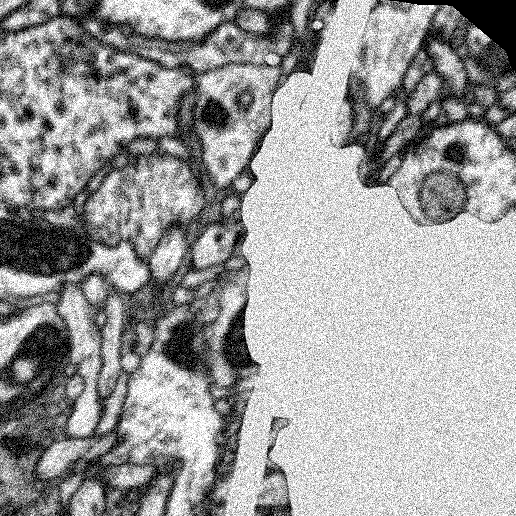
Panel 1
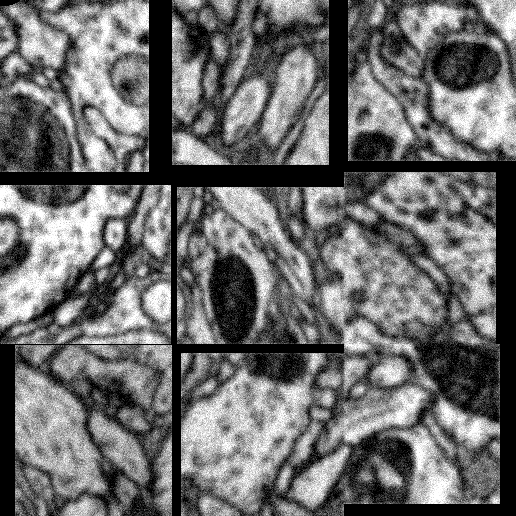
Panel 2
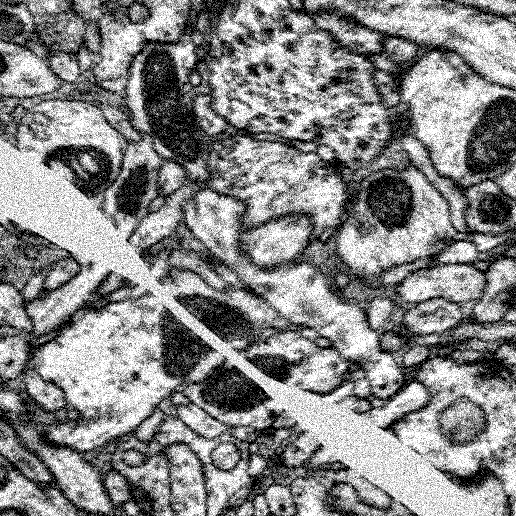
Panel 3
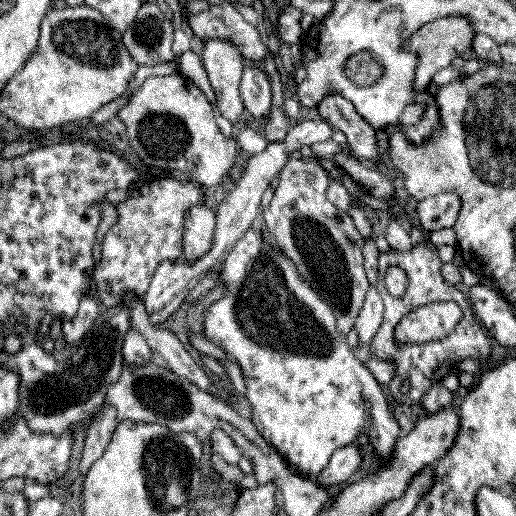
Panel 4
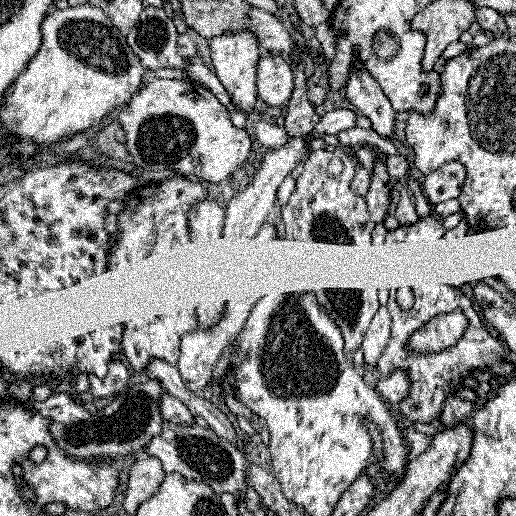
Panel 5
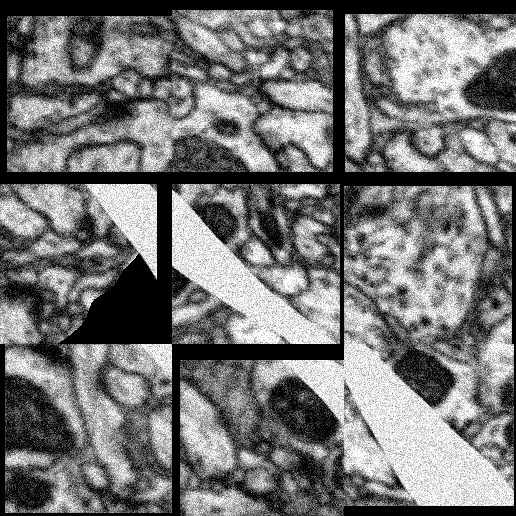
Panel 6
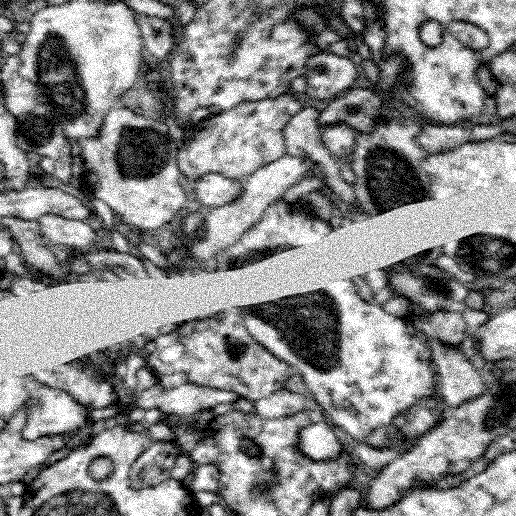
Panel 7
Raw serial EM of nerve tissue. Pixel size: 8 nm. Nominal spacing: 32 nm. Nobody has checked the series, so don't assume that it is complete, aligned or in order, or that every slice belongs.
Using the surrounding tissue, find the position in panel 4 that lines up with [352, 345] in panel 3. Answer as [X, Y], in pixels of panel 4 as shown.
[276, 160]

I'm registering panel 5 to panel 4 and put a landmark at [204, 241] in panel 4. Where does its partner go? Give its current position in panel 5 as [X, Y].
[219, 309]

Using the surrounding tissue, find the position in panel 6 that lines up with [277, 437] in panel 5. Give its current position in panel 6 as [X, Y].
[473, 34]

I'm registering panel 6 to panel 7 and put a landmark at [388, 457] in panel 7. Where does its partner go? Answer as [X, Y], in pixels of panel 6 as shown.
[372, 111]

